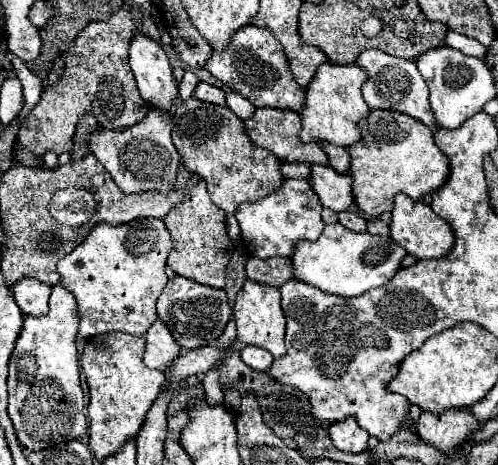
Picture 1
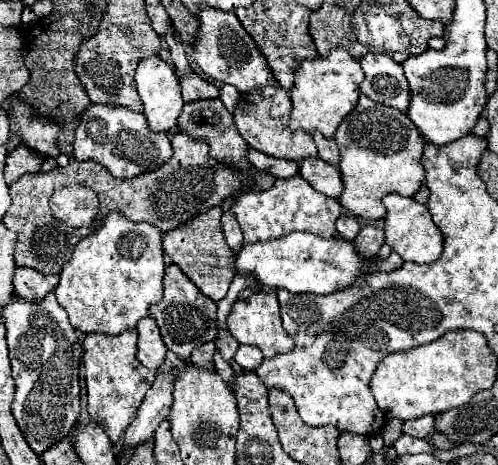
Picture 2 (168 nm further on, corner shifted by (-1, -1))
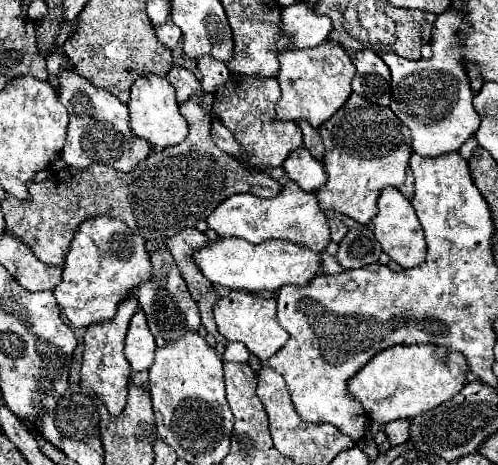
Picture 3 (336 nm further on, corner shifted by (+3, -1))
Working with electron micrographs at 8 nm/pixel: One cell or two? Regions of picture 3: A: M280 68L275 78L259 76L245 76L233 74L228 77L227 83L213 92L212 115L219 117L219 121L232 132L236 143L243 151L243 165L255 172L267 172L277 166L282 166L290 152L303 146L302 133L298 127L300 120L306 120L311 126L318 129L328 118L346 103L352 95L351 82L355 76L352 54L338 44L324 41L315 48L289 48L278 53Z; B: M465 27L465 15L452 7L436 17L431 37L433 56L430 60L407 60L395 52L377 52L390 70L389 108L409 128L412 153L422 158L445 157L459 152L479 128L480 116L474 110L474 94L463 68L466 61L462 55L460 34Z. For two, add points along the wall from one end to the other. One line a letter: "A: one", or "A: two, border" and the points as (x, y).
A: two, border (275, 77), (280, 89), (274, 104), (275, 114), (280, 119), (289, 119), (297, 123)
B: one

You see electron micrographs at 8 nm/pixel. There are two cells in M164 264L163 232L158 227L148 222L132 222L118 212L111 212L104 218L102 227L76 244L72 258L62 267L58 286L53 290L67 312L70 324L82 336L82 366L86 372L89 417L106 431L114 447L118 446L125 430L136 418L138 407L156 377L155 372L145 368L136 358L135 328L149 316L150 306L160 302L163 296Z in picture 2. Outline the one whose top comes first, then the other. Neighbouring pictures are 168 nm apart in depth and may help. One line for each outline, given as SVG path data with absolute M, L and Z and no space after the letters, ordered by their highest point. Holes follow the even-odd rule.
M111 212L104 218L102 227L76 244L72 258L62 267L58 286L53 292L80 336L93 333L120 335L125 330L137 328L139 322L149 316L150 306L160 302L164 264L163 232L158 227L148 222L132 222L118 212Z
M125 330L120 335L93 333L82 336L82 366L86 375L90 419L103 430L112 442L118 446L125 430L136 418L138 407L144 400L146 391L152 387L156 373L148 370L136 358L137 331Z

